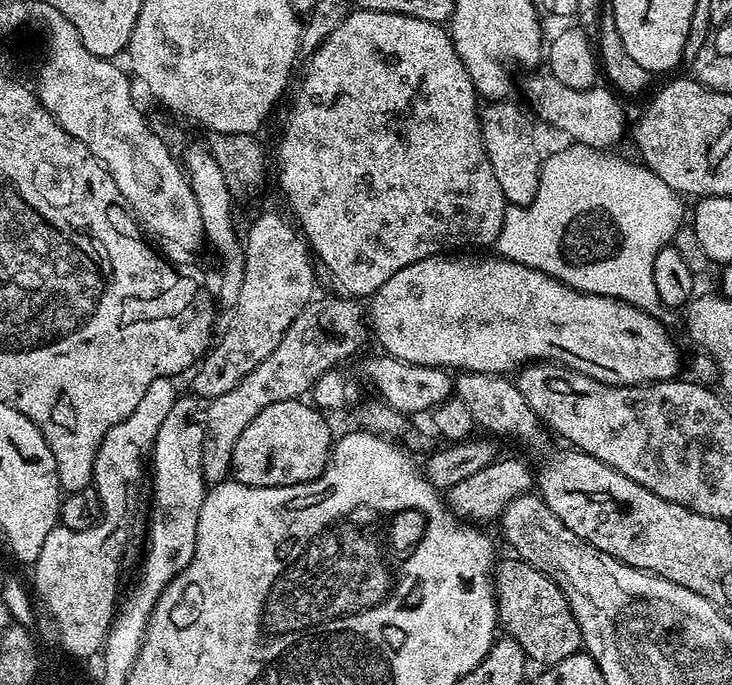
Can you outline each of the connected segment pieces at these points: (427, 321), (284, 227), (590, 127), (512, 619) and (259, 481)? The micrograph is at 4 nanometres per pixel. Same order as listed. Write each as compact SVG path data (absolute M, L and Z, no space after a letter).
M441 254L414 262L410 266L406 266L406 270L398 270L398 274L394 274L394 278L390 278L390 282L386 282L372 295L366 308L371 335L374 340L376 336L377 342L384 347L381 349L387 355L411 364L421 364L445 370L459 370L460 372L481 372L495 376L515 373L521 366L533 362L562 364L564 367L572 368L590 378L601 380L604 384L652 384L655 380L674 380L681 375L680 352L676 349L671 334L664 329L663 322L656 320L660 318L657 318L653 313L644 312L641 308L635 308L632 304L615 300L609 296L580 292L577 288L571 288L561 280L547 276L544 272L534 270L530 266L522 266L513 260L505 260L499 255L484 255L488 254Z
M264 212L253 222L248 238L246 234L243 241L245 278L238 304L227 317L224 333L221 336L219 333L218 339L200 357L191 373L191 395L201 401L211 402L234 390L254 366L266 362L266 358L274 354L278 342L282 342L282 334L290 330L290 322L294 322L314 298L312 276L308 273L314 260L308 241L299 227L285 216L280 212Z
M541 70L541 72L533 71L531 74L533 76L528 76L524 80L524 96L526 99L528 99L527 107L530 109L533 116L536 117L536 119L542 121L544 124L549 124L550 126L554 126L558 130L566 130L566 134L570 134L570 138L573 142L577 144L584 144L587 146L587 148L599 148L601 150L608 150L611 149L611 144L616 144L619 142L620 139L625 139L626 136L626 128L624 132L624 108L620 103L622 103L621 97L617 95L615 91L611 87L608 86L597 86L594 88L587 88L586 90L574 90L570 86L565 86L564 83L558 82L558 78L554 78L551 74L551 72L547 70Z
M501 559L494 568L499 627L515 638L533 665L557 664L562 662L562 658L570 658L581 651L584 639L570 610L570 602L566 602L560 587L524 560L511 559Z
M303 399L274 402L238 434L232 451L231 475L251 488L281 488L310 482L322 474L332 454L334 435L321 409Z

